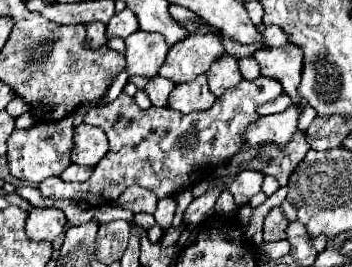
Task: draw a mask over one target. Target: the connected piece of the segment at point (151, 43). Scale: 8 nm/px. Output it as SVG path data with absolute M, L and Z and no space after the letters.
M135 31L125 39L127 45L127 71L129 75L141 75L141 77L153 77L157 75L159 67L163 65L169 45L159 33L145 33Z

